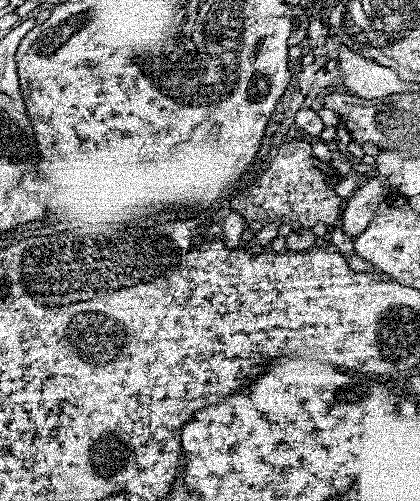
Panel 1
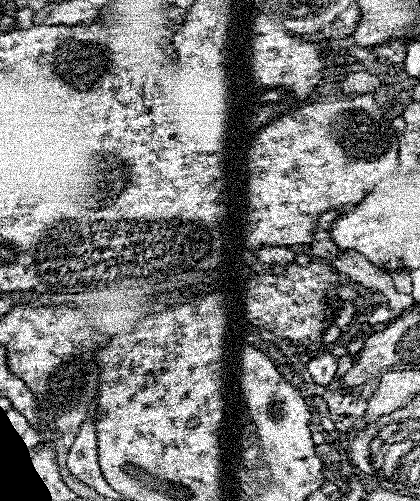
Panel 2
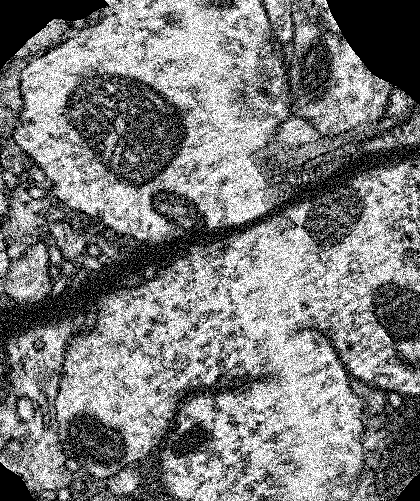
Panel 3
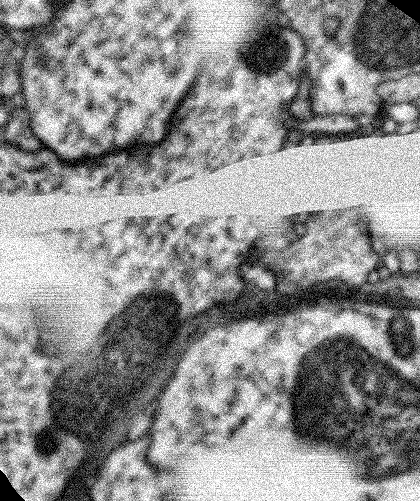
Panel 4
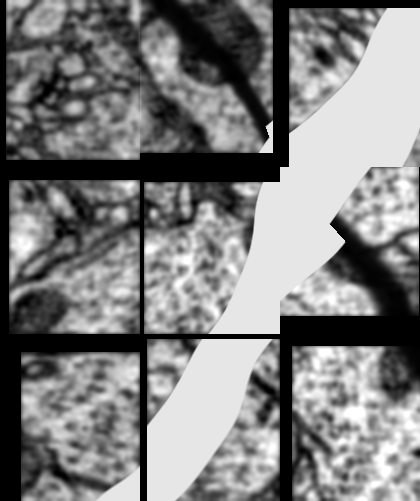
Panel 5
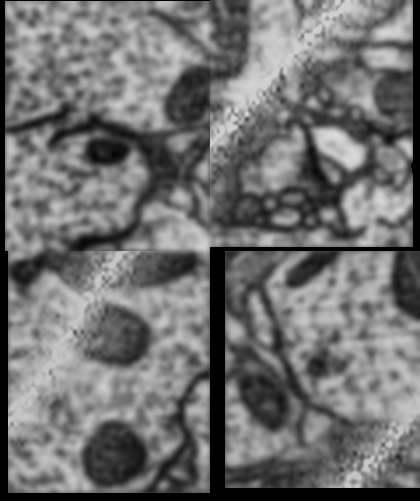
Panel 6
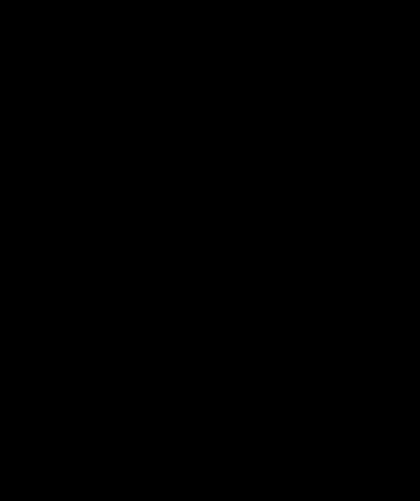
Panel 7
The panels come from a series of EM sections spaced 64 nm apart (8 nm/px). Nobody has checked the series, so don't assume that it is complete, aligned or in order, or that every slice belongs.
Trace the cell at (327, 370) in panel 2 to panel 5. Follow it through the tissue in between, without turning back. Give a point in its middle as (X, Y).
(84, 84)

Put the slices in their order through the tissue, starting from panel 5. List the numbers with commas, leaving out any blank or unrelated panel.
5, 4, 1, 2, 3, 6

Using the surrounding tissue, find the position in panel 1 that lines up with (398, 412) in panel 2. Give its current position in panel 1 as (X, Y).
(372, 56)

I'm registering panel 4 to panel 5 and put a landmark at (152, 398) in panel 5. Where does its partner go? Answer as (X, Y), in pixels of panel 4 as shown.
(104, 97)

